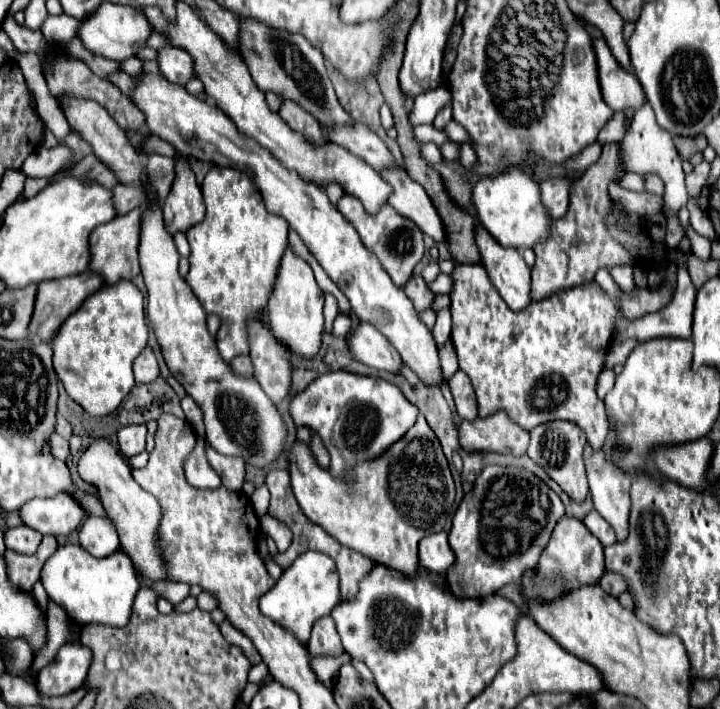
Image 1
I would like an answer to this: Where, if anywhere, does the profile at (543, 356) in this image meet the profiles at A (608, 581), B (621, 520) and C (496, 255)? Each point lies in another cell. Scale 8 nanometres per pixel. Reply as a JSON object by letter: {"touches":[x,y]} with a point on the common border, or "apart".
{"A":"apart","B":{"touches":[592,446]},"C":{"touches":[500,294]}}

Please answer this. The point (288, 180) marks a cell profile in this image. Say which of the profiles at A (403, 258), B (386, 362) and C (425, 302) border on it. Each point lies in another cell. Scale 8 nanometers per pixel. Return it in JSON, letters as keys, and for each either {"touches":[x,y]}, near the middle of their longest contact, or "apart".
{"A":{"touches":[366,248]},"B":{"touches":[385,338]},"C":{"touches":[409,300]}}

